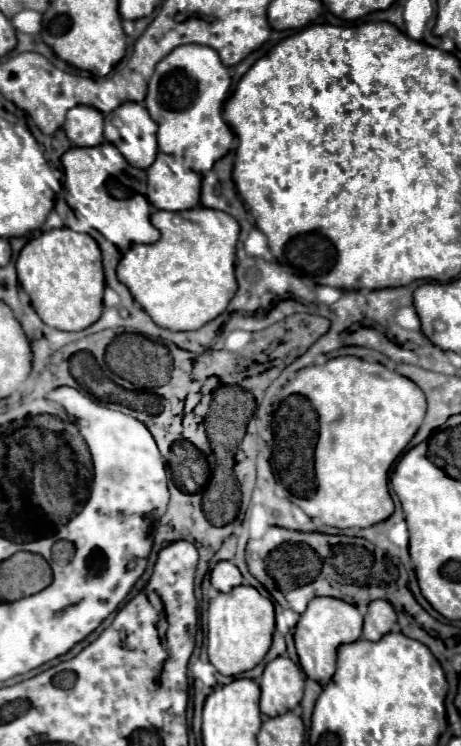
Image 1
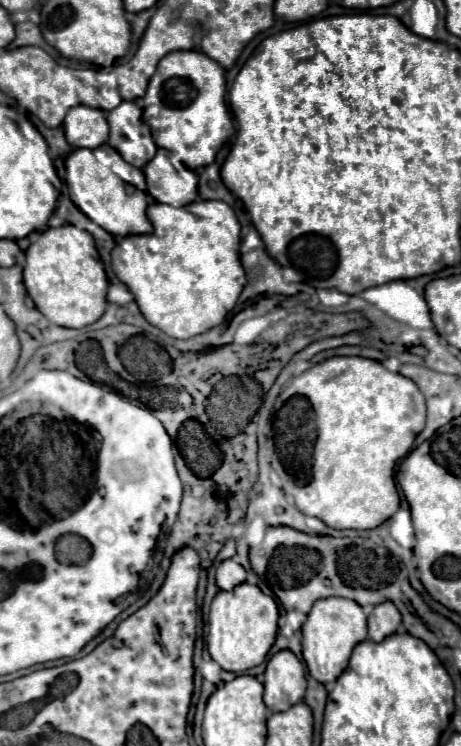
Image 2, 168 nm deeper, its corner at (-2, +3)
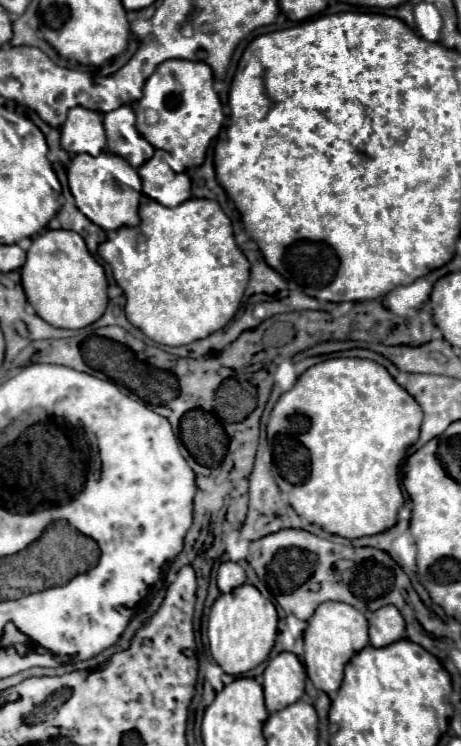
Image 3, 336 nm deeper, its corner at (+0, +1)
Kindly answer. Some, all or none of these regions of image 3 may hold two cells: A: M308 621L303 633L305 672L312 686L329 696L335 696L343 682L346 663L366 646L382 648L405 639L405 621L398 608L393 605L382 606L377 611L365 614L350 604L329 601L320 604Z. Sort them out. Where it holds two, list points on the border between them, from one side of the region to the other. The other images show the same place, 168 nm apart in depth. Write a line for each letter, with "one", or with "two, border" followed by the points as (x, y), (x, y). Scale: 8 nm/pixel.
A: two, border (368, 616), (366, 621), (368, 623), (369, 644)

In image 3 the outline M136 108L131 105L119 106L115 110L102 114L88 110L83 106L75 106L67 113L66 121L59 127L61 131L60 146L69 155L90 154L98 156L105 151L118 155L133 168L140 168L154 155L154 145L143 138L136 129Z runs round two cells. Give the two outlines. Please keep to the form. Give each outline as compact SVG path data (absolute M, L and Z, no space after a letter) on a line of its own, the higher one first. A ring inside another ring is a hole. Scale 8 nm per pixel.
M119 106L103 114L103 126L107 139L107 151L118 155L133 168L140 168L154 155L154 145L143 138L136 129L136 108Z
M75 106L67 113L66 121L59 127L60 146L69 155L90 154L98 156L107 151L103 114Z

